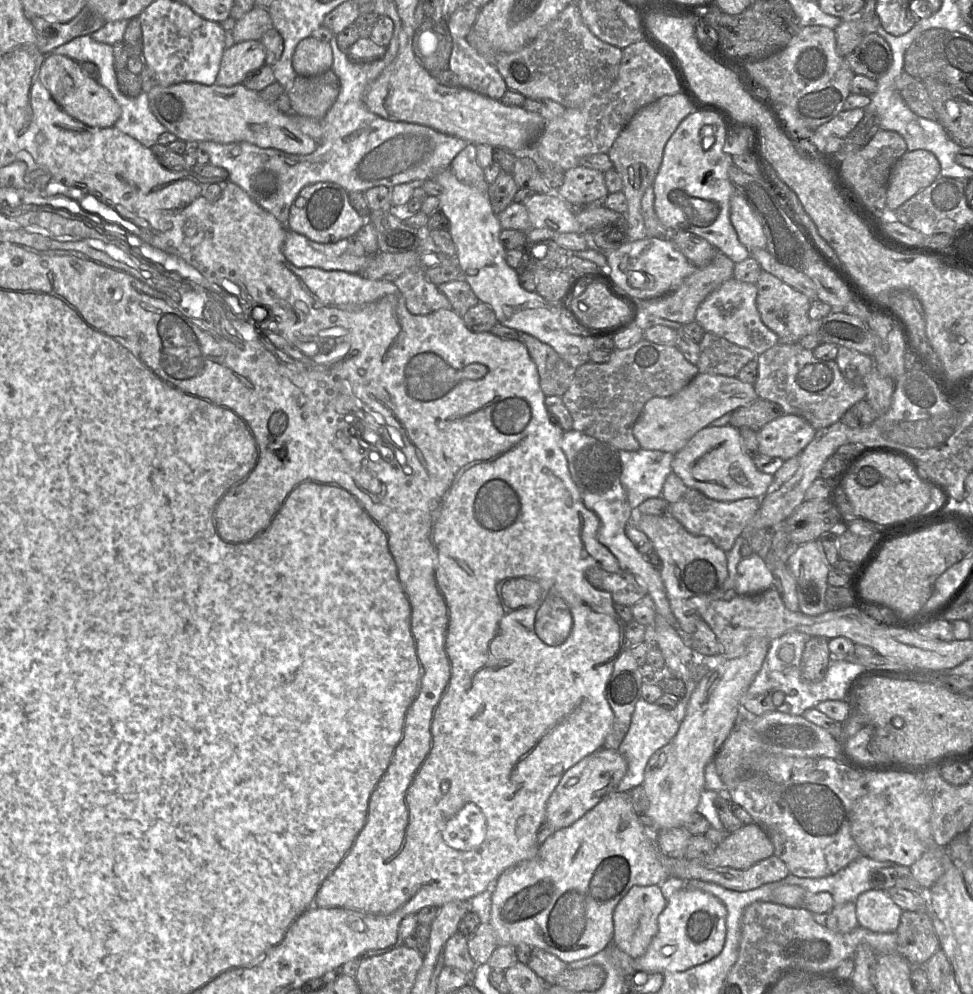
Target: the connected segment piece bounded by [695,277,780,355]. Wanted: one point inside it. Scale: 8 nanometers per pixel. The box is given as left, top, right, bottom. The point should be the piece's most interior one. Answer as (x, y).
(730, 311)

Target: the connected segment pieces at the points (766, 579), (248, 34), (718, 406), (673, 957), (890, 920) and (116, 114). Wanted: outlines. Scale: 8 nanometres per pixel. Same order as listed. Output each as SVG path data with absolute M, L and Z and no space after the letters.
M753 554L737 566L734 590L738 595L758 594L775 587L775 577L764 558Z
M254 7L242 18L236 21L232 34L235 43L249 40L260 40L271 28L274 27L268 9Z
M698 373L675 395L648 400L633 426L633 435L642 449L676 454L699 430L726 413L746 406L758 398L754 384L742 382L737 376Z
M682 888L675 891L658 917L658 932L647 951L634 959L635 971L682 972L716 957L725 943L725 905L707 892Z
M875 889L861 893L855 907L859 926L875 933L895 933L903 913L885 891Z
M59 54L45 55L40 81L60 108L75 120L91 127L112 127L121 116L121 107L108 89L88 77L79 63Z

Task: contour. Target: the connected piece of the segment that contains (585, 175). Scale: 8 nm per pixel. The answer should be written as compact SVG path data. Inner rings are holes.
M577 166L564 172L564 182L554 193L568 204L576 205L603 201L609 191L604 173L584 166Z

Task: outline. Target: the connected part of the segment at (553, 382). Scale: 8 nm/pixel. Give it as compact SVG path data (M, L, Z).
M519 334L518 340L524 344L537 368L544 395L562 397L571 384L576 368L565 362L549 345L529 334Z

